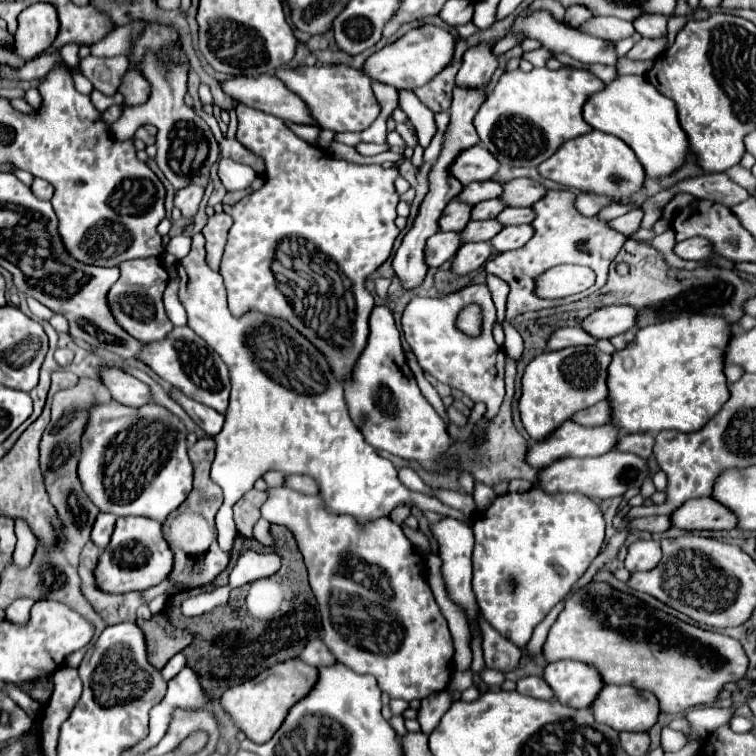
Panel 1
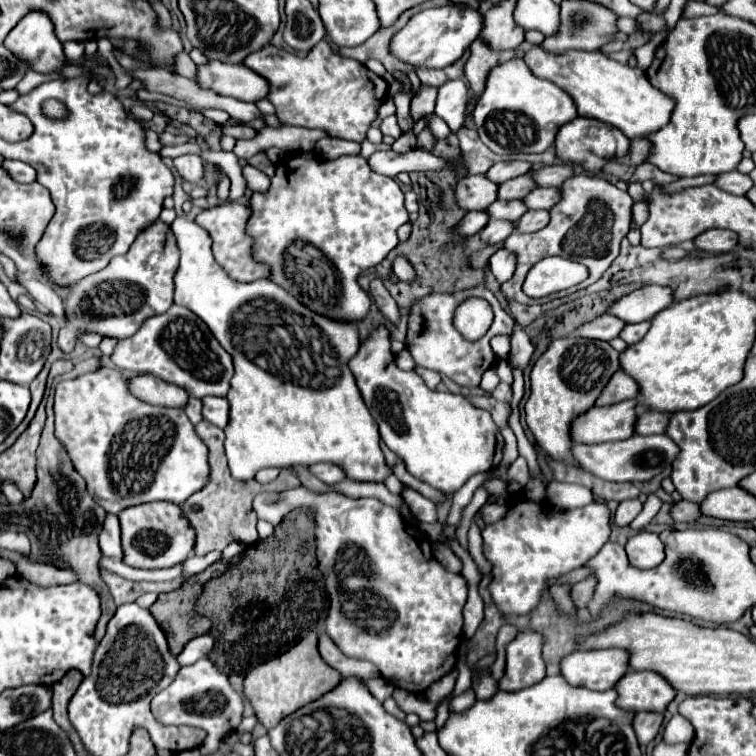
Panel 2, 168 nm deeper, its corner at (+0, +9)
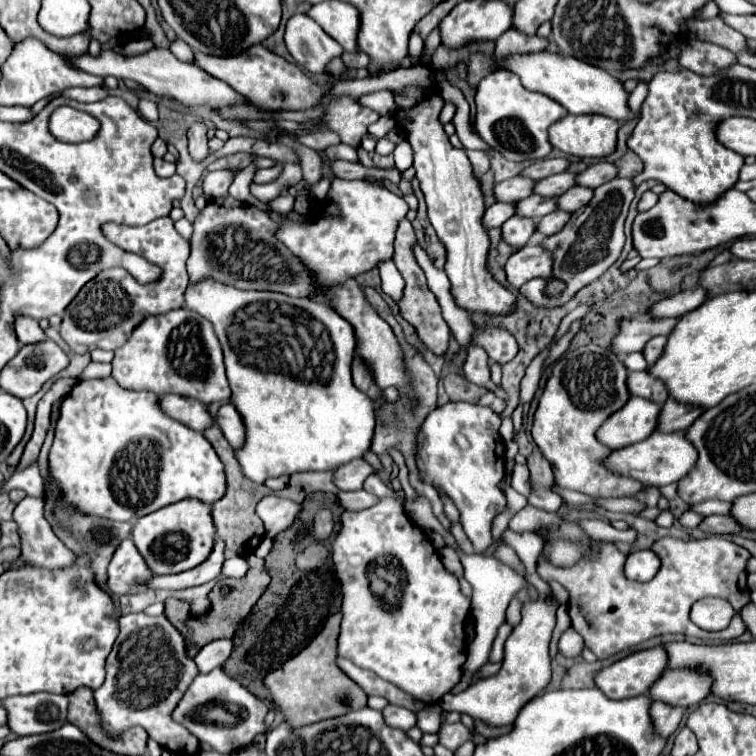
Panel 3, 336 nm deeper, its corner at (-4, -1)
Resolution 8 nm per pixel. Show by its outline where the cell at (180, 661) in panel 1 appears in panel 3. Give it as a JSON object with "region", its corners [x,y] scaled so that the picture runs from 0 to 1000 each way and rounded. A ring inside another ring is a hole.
{"region":[[[287,845],[287,848],[274,851],[258,869],[258,877],[261,877],[263,888],[276,890],[276,888],[292,882],[303,872],[306,858],[308,858],[306,845]]]}

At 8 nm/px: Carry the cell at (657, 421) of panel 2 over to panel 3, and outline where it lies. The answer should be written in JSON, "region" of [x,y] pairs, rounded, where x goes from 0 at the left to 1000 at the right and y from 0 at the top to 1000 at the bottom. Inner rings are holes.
{"region":[[[882,528],[877,541],[874,541],[874,549],[872,549],[872,565],[869,570],[903,570],[909,565],[917,562],[917,557],[930,546],[933,541],[930,538],[917,538],[917,536],[906,536],[906,533],[898,533],[893,528]]]}

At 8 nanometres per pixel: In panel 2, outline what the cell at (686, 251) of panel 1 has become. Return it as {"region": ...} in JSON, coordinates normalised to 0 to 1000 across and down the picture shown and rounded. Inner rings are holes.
{"region":[[[938,303],[917,316],[919,327],[933,335],[962,335],[975,324],[975,311],[962,303]]]}

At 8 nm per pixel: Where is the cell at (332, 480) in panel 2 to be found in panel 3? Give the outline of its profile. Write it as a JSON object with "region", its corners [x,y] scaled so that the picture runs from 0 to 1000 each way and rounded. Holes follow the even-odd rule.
{"region":[[[467,607],[446,620],[443,639],[451,649],[472,649],[480,644],[480,636],[493,626],[496,626],[496,620],[485,610]]]}

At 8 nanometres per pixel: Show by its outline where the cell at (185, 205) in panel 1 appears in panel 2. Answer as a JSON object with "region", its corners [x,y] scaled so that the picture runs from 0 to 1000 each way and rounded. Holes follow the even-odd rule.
{"region":[[[239,205],[229,210],[229,216],[242,239],[261,242],[269,237],[269,213],[263,205]]]}

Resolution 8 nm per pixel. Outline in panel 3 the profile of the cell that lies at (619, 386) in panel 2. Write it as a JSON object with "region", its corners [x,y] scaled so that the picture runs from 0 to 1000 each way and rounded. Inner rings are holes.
{"region":[[[858,491],[832,493],[829,512],[832,512],[835,522],[861,528],[861,530],[866,530],[872,536],[877,536],[882,530],[882,525],[885,525],[885,517],[882,517],[880,507],[874,501],[869,501],[869,499],[864,499]]]}

